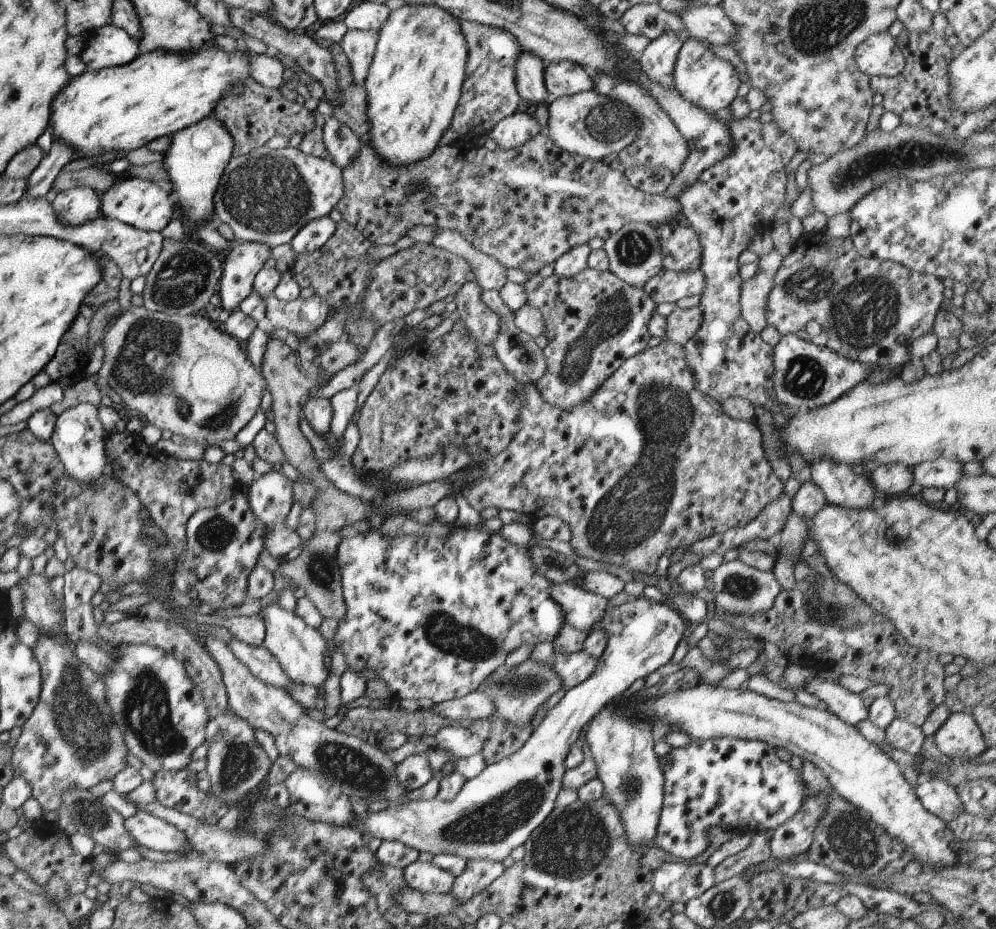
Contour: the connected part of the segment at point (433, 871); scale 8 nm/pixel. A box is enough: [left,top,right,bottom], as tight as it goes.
[402,860,453,894]

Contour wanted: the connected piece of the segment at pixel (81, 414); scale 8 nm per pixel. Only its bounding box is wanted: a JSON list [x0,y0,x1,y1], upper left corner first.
[51,403,107,486]

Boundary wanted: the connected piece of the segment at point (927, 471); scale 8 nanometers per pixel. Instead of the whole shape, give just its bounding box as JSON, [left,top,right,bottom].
[912,457,963,491]

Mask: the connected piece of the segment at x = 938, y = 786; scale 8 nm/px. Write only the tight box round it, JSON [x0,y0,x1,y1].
[913,778,963,823]

